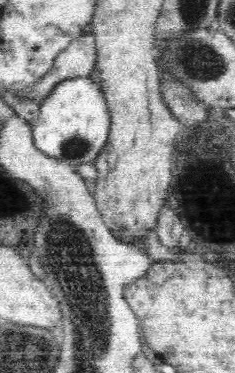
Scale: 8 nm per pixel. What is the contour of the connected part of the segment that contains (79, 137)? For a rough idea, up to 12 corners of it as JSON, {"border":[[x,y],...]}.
{"border":[[89,76],[62,80],[31,124],[35,147],[76,168],[107,143]]}

